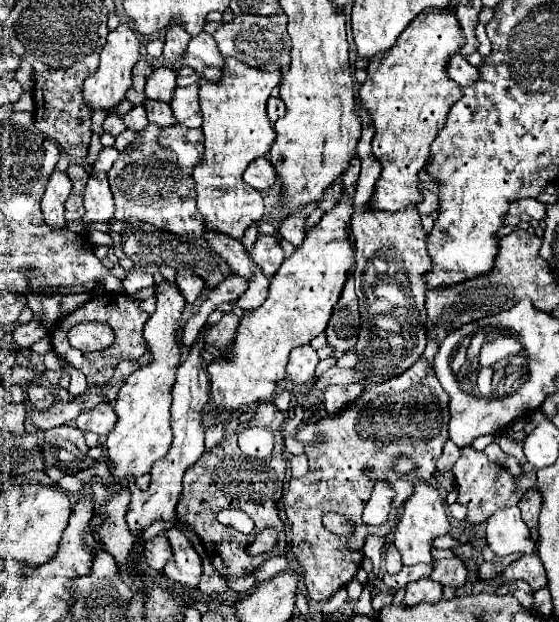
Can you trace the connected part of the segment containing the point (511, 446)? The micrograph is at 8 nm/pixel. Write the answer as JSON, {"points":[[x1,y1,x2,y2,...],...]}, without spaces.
{"points":[[501,433,501,435,495,435,495,441,501,445,501,449,503,449,505,453,513,455,513,457,517,459,517,463,519,463,519,465,523,465,523,463,527,461,527,459,525,459,525,455,523,455,523,443,507,439,507,437,505,437,505,433]]}

